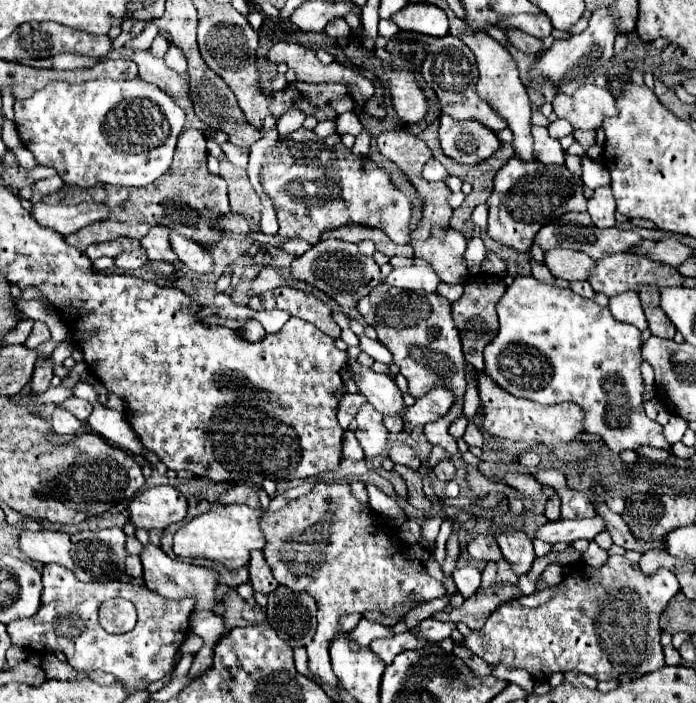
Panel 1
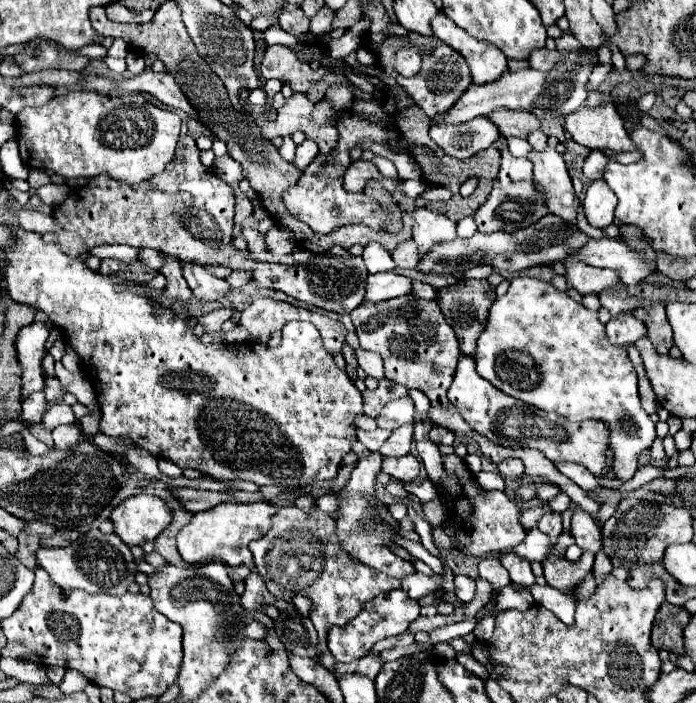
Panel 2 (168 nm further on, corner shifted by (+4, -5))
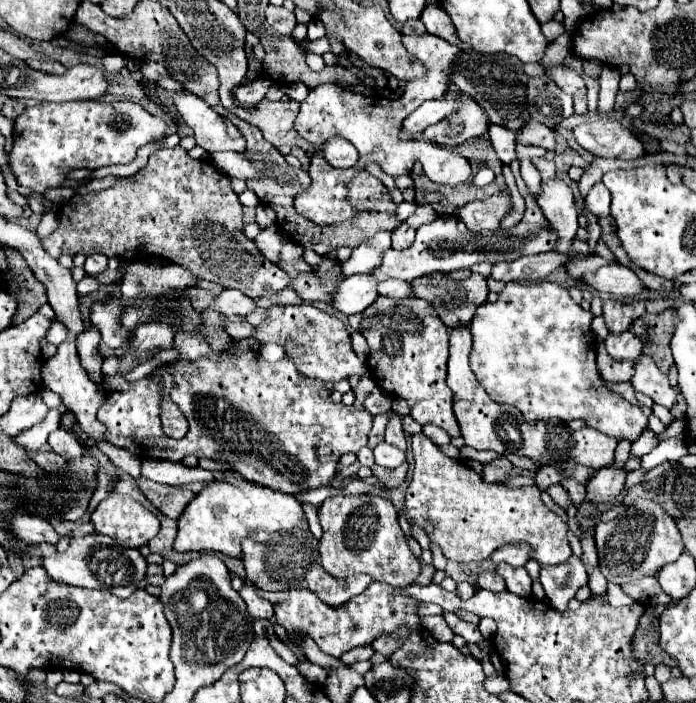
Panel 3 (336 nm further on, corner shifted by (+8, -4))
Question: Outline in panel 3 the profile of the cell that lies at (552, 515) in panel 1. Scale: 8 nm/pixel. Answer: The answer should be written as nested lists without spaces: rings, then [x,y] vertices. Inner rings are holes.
[[[572,555],[564,565],[540,569],[540,583],[552,609],[562,613],[568,609],[568,601],[576,595],[576,591],[588,583],[588,575],[584,563]]]

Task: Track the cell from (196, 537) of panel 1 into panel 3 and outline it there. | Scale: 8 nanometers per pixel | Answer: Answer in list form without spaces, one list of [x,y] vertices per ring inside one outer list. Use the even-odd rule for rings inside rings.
[[[224,471],[224,479],[214,479],[196,497],[184,507],[178,517],[178,535],[174,541],[174,549],[180,553],[186,551],[218,551],[228,557],[238,557],[242,553],[242,539],[252,537],[256,541],[268,541],[268,537],[276,531],[290,529],[308,529],[308,521],[302,511],[302,503],[280,491],[260,487],[252,481],[246,481],[232,471]]]

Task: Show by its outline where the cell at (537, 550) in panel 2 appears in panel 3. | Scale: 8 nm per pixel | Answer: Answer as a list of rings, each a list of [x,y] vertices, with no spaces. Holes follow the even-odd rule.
[[[504,545],[500,549],[496,549],[492,555],[490,555],[490,561],[494,565],[498,563],[508,563],[512,567],[520,567],[520,565],[526,565],[528,561],[528,549],[524,549],[524,545]]]

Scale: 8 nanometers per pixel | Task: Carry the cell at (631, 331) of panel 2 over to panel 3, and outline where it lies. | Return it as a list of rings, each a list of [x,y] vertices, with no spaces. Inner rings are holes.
[[[624,331],[620,335],[610,333],[604,341],[608,355],[614,361],[636,361],[642,353],[642,341],[634,337],[630,331]]]

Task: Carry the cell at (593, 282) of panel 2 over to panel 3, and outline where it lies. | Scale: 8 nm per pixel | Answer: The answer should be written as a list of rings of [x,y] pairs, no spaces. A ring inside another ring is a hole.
[[[618,261],[600,267],[596,273],[588,273],[584,283],[596,291],[610,293],[614,297],[634,297],[646,289],[638,275]]]

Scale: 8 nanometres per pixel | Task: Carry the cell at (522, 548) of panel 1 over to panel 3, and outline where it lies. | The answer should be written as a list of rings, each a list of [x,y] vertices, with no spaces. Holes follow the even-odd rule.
[[[498,565],[496,567],[498,575],[506,581],[506,589],[520,595],[520,597],[530,597],[530,585],[532,579],[526,573],[524,567],[510,567],[510,565]]]

